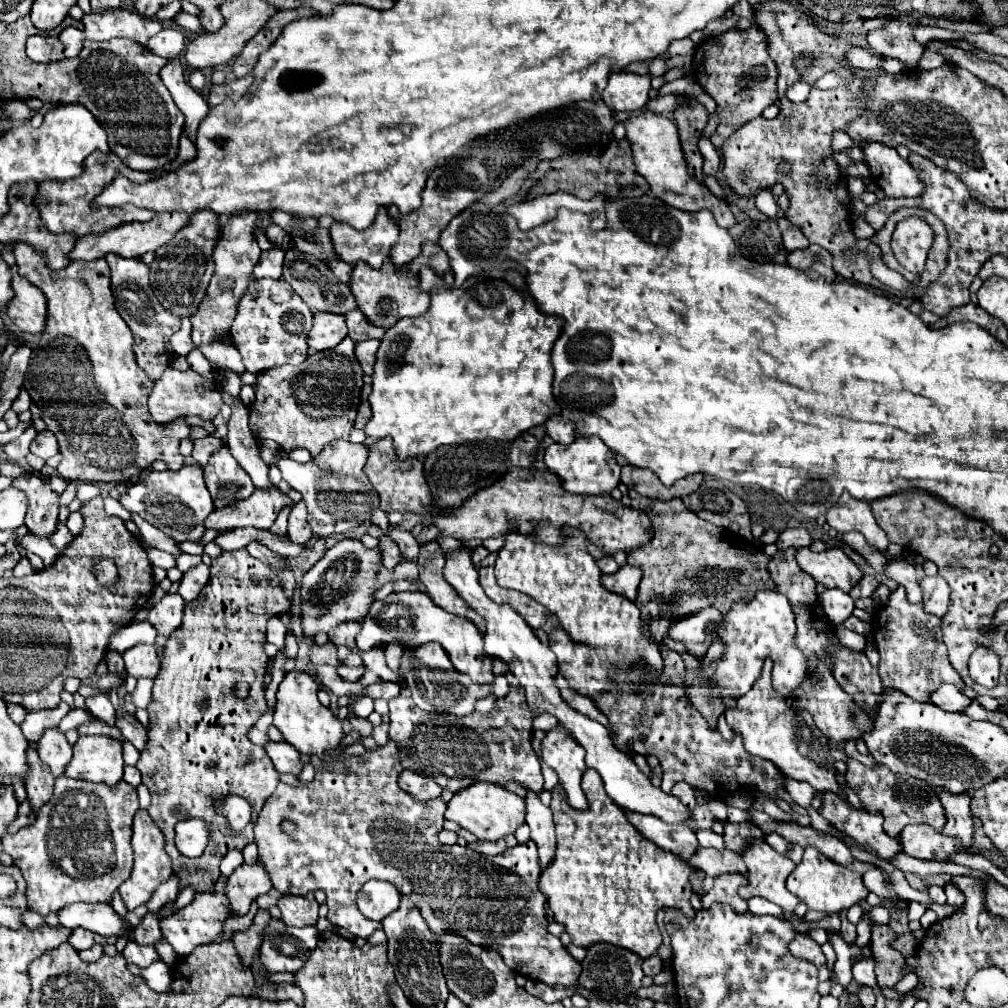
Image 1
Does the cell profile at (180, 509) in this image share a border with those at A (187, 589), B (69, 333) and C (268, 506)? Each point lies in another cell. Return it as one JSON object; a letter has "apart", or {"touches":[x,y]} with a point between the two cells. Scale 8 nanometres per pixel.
{"A":"apart","B":{"touches":[178,468]},"C":{"touches":[206,518]}}

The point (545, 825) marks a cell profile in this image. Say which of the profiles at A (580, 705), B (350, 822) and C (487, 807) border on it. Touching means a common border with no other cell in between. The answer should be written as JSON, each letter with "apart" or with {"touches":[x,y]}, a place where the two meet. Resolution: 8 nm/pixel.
{"A":"apart","B":{"touches":[536,849]},"C":{"touches":[526,809]}}

